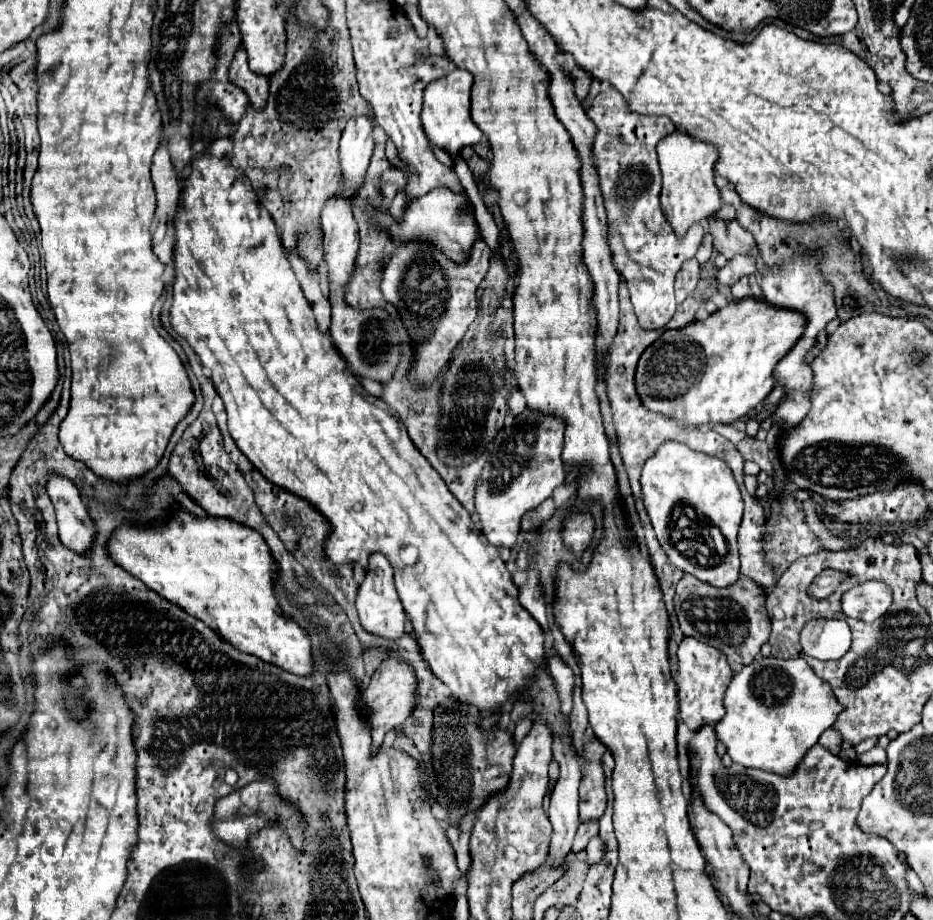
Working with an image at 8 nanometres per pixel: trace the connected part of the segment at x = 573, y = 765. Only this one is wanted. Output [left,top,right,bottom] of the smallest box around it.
[548,738,582,864]

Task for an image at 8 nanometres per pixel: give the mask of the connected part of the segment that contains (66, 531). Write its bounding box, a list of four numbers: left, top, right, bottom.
[46,474,96,554]

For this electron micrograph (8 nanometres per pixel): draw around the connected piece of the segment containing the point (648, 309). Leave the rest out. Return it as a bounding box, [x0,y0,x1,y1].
[586,88,704,328]

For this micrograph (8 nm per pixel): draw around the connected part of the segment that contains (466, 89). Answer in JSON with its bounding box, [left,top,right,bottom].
[422,70,484,154]

